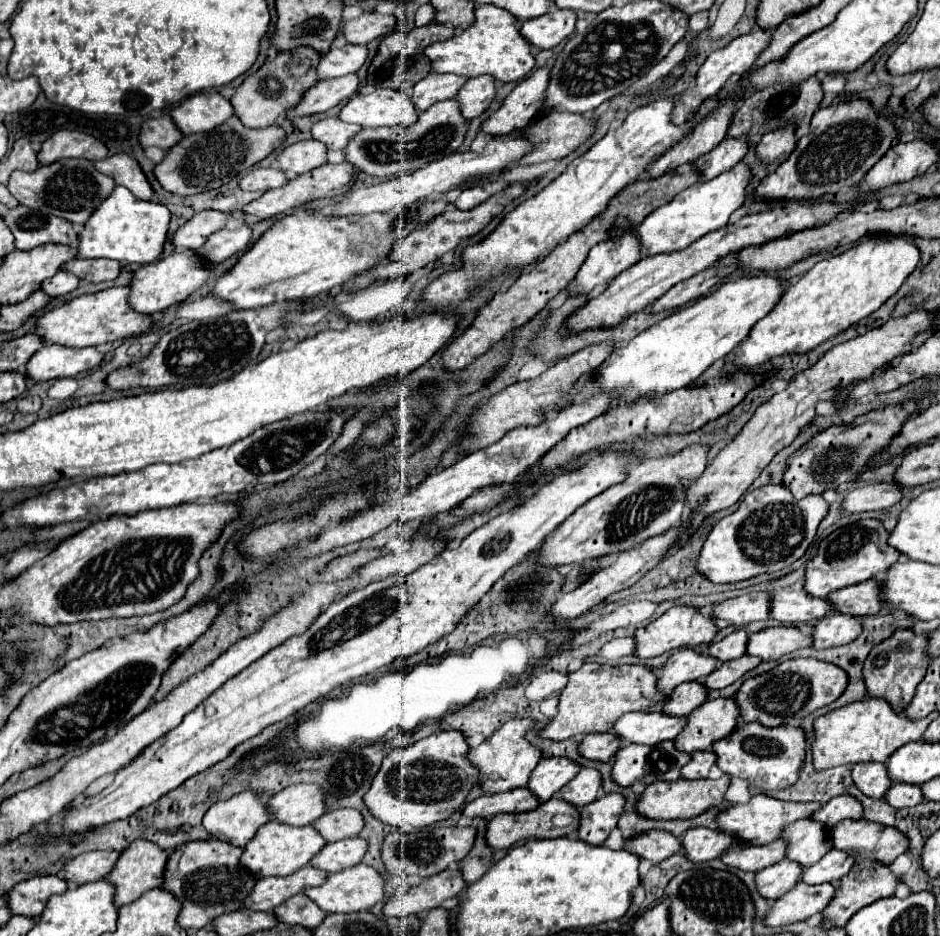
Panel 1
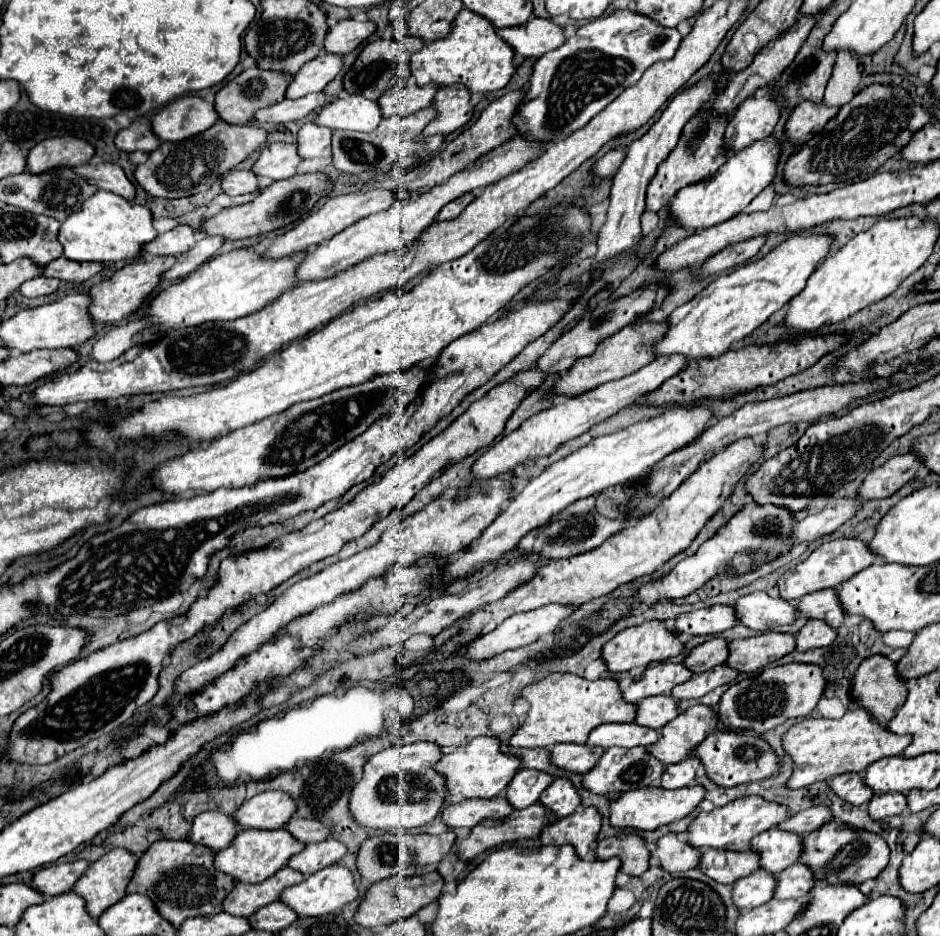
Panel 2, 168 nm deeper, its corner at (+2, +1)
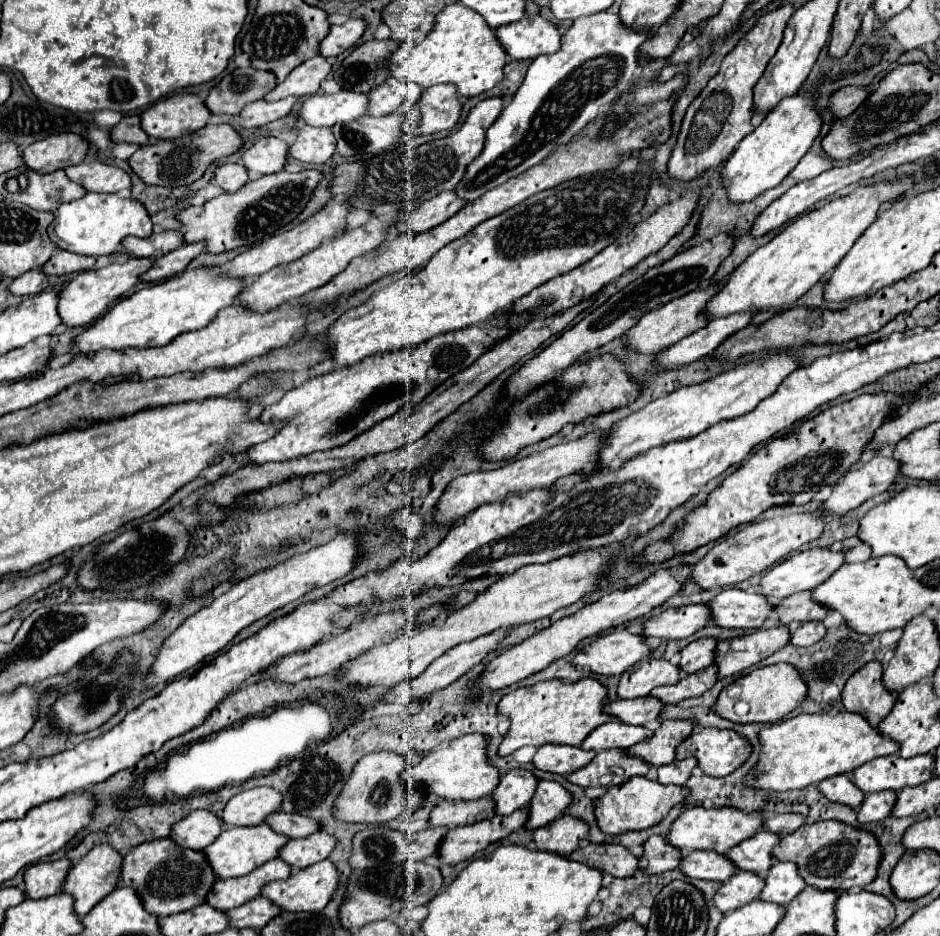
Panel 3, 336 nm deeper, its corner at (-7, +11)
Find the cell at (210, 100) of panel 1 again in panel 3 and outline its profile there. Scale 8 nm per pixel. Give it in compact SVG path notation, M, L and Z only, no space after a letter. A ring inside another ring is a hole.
M172 94L140 114L146 134L162 140L174 140L196 132L208 124L210 116L210 110L198 94Z

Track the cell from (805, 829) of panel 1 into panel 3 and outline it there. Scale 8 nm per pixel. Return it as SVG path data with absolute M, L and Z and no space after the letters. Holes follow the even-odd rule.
M762 828L752 838L740 842L730 852L726 852L726 856L730 856L730 860L734 860L734 864L740 870L766 874L770 870L770 866L774 864L772 850L780 844L780 840L782 838L776 832Z

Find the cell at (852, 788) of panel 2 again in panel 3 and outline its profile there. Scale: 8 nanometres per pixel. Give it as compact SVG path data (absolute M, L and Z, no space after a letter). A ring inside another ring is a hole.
M838 774L838 776L830 776L826 780L822 780L818 784L818 788L822 790L824 796L828 796L828 800L838 802L838 804L846 804L854 810L860 808L862 800L864 800L864 792L860 788L854 786L852 778L848 774Z

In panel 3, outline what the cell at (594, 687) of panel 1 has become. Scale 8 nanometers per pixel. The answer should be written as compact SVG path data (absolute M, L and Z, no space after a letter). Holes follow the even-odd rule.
M590 676L578 682L562 682L554 678L508 692L500 700L498 712L510 716L510 730L502 740L498 754L508 756L522 746L544 746L544 744L580 746L582 740L596 726L614 720L614 716L602 710L606 702L608 702L608 688Z

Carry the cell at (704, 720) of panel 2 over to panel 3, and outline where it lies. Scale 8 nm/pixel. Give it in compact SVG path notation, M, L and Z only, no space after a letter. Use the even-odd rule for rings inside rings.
M662 720L660 728L650 740L636 744L628 752L634 756L642 756L652 766L670 764L676 758L678 744L684 742L694 732L694 728L694 720Z

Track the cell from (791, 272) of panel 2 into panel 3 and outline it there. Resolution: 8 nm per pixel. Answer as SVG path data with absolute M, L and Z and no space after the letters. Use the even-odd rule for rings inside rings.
M906 176L902 182L896 184L876 184L868 188L858 188L846 198L834 200L818 210L798 216L766 246L750 254L726 280L722 280L720 292L716 292L708 300L704 316L708 320L714 320L736 312L748 312L750 308L762 312L778 306L792 306L846 256L846 252L866 230L866 226L874 222L880 206L884 202L896 200L902 192L908 192L910 188L912 178Z

